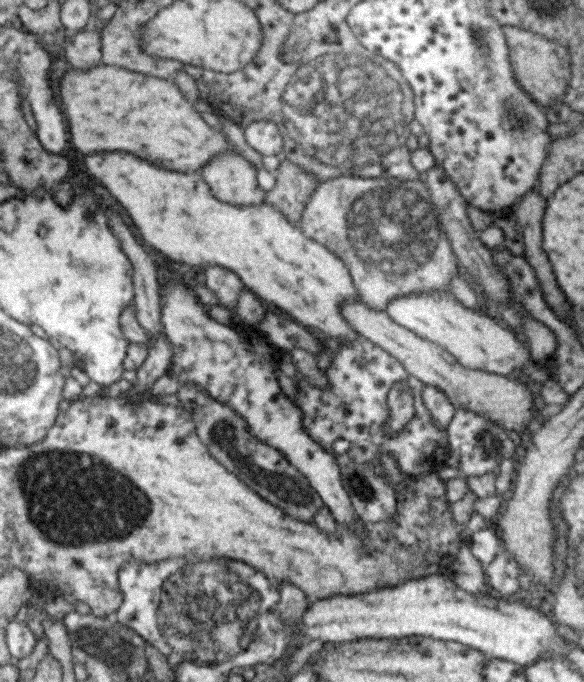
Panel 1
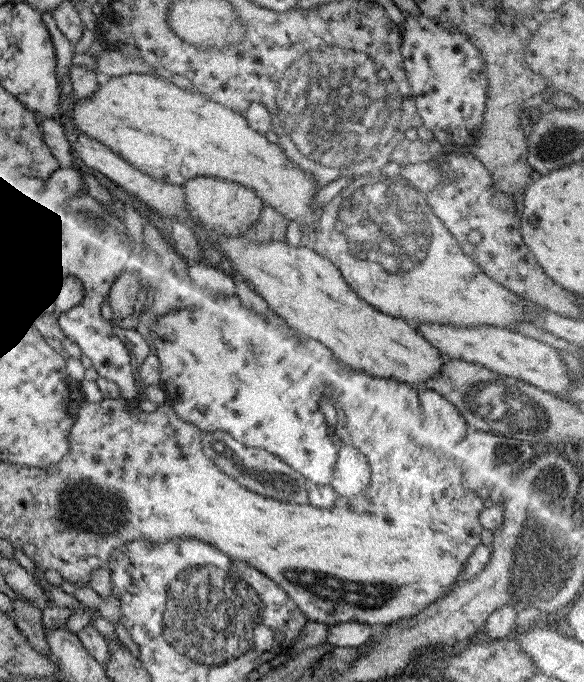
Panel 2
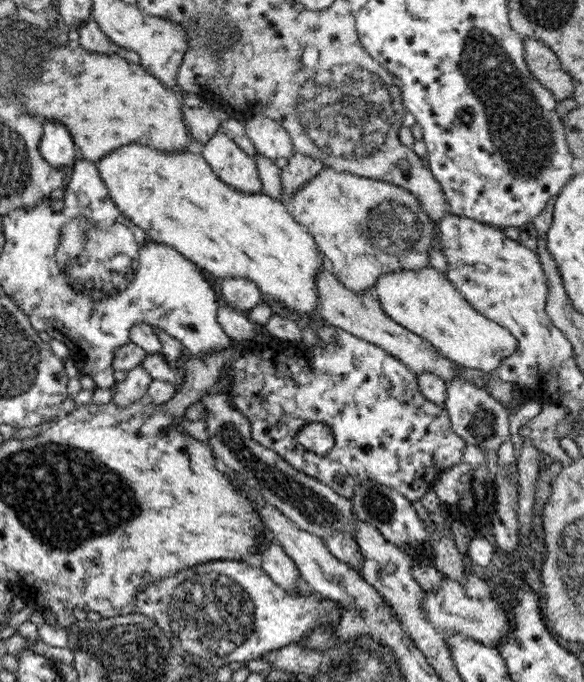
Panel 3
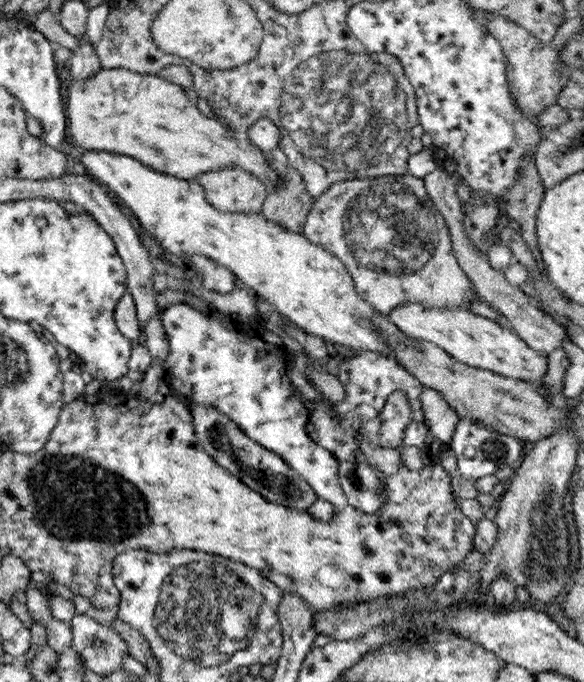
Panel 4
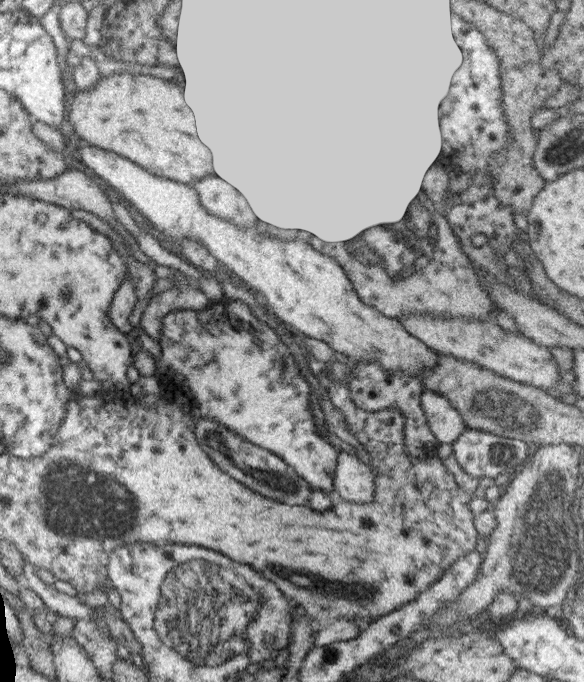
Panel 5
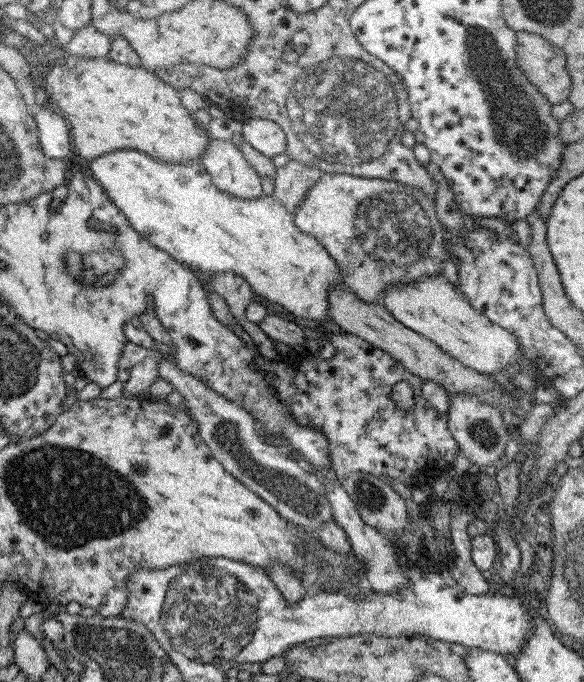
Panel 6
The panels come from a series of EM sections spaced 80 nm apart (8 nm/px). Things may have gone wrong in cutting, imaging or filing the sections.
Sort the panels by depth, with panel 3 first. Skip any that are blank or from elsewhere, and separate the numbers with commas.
3, 6, 1, 4, 5, 2

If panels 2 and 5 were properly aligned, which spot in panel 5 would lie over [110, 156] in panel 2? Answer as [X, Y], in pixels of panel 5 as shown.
[114, 159]

